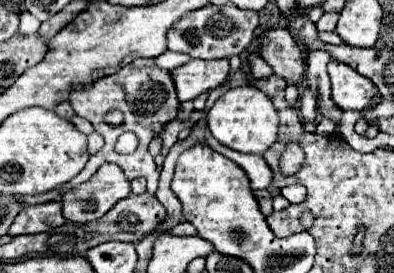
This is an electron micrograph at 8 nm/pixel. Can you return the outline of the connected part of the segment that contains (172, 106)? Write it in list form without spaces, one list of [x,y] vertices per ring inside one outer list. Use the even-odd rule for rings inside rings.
[[[134,59],[132,63],[128,63],[126,67],[122,67],[114,75],[96,79],[96,81],[92,81],[88,85],[74,85],[74,89],[70,91],[70,105],[76,111],[76,115],[86,117],[94,125],[94,129],[104,137],[106,145],[104,145],[104,149],[100,153],[96,153],[96,155],[90,157],[90,161],[86,163],[86,167],[84,167],[82,173],[78,173],[72,181],[68,181],[64,185],[64,191],[60,191],[60,195],[56,199],[62,199],[62,195],[68,189],[78,187],[80,183],[88,181],[96,173],[96,169],[102,163],[108,163],[108,161],[120,165],[124,169],[124,173],[126,173],[128,179],[146,177],[146,181],[148,181],[148,193],[156,193],[156,187],[158,187],[158,169],[156,169],[154,157],[148,153],[148,143],[156,137],[158,131],[164,129],[164,125],[168,121],[176,119],[176,113],[178,113],[178,107],[180,107],[180,101],[176,97],[174,79],[172,79],[170,71],[160,69],[154,59]],[[110,109],[120,109],[122,111],[122,115],[124,115],[124,123],[122,125],[114,127],[114,125],[108,125],[104,121],[104,115]],[[124,131],[134,131],[136,137],[138,137],[138,141],[140,141],[138,149],[132,155],[118,155],[114,151],[114,143],[116,143],[116,139]]]

